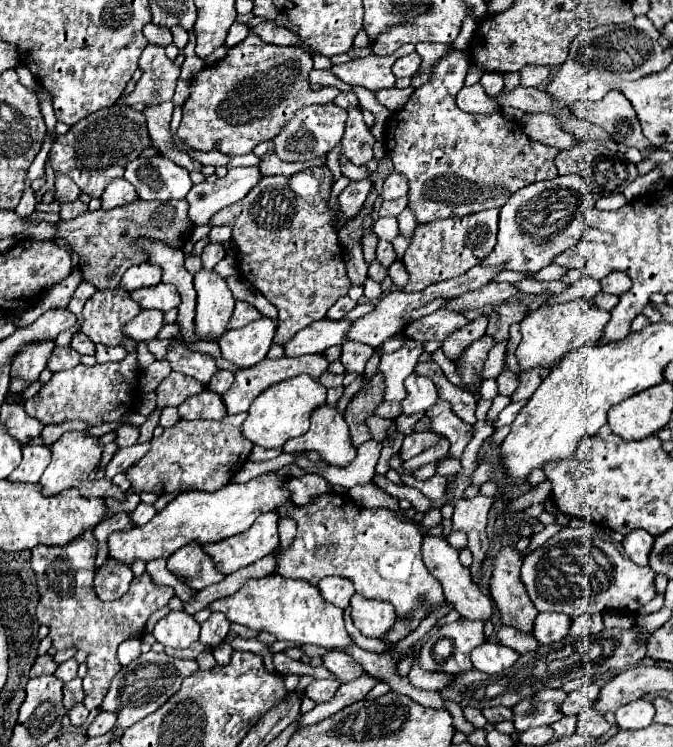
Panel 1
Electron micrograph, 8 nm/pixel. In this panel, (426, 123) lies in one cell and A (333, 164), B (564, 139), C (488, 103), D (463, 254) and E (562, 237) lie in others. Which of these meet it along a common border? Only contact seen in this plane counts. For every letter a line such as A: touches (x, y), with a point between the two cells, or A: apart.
A: apart
B: touches (536, 140)
C: touches (470, 112)
D: touches (459, 216)
E: touches (526, 186)

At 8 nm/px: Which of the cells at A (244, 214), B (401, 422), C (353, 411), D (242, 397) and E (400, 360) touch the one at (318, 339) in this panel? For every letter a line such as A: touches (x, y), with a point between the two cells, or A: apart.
A: touches (304, 328)
B: apart
C: apart
D: touches (304, 354)
E: apart

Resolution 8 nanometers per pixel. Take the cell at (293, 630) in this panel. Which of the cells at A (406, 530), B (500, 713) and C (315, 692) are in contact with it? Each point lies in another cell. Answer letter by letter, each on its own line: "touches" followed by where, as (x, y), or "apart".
A: touches (295, 578)
B: apart
C: apart

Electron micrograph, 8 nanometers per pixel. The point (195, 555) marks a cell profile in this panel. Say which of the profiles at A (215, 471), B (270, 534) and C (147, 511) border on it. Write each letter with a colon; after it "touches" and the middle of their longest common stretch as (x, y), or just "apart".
A: apart
B: touches (212, 560)
C: apart

